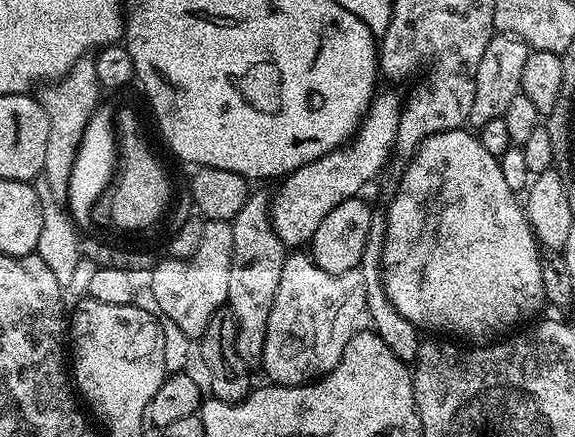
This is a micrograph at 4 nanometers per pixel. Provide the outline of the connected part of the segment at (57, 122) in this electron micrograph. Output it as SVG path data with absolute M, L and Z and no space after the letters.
M84 58L77 61L62 80L58 83L48 83L44 88L47 89L44 90L43 96L41 95L41 103L49 118L49 146L45 149L45 166L41 176L49 186L51 194L63 202L68 199L70 175L73 173L86 123L101 104L101 89L94 59Z

